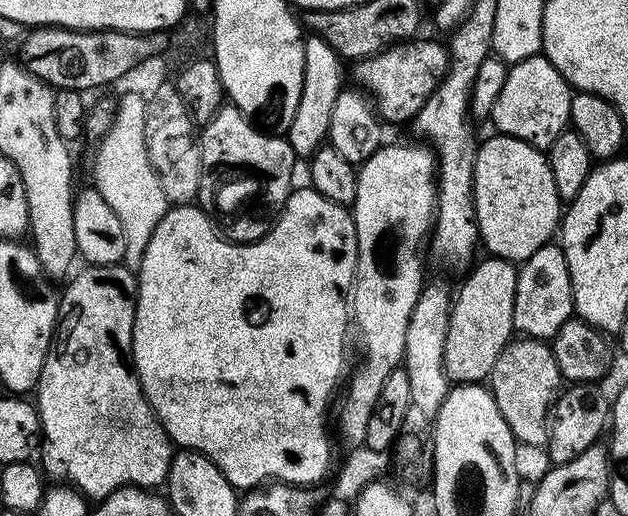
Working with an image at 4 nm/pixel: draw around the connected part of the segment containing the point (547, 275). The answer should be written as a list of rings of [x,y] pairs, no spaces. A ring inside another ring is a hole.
[[[552,242],[518,265],[516,300],[513,302],[514,331],[532,340],[550,341],[575,310],[569,262],[562,247]]]

